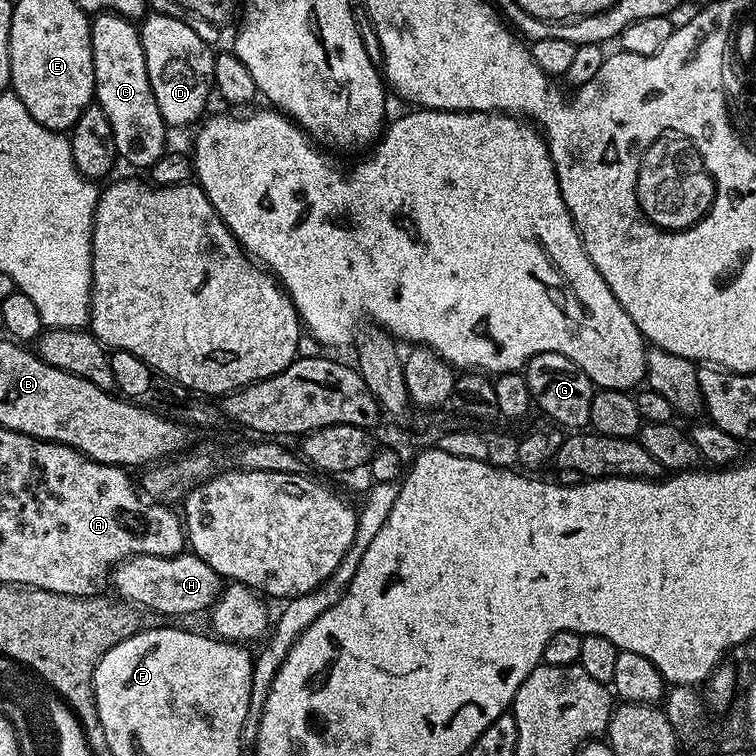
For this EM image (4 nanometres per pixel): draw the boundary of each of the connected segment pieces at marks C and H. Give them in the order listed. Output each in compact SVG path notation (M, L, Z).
M102 12L91 17L92 25L92 57L94 58L94 82L96 83L95 103L102 110L106 110L106 118L114 134L116 155L121 161L133 164L136 168L151 169L158 158L162 158L166 151L164 143L170 135L164 123L162 114L158 110L158 102L154 102L154 90L150 86L150 78L146 70L146 54L142 50L139 27L133 21L117 12Z
M185 550L178 556L132 556L116 565L111 577L115 595L123 601L140 604L150 611L175 618L180 615L207 613L222 591L222 578L202 558Z

